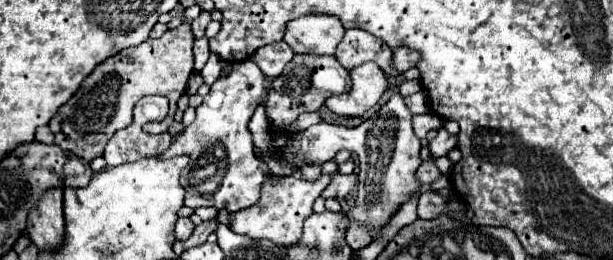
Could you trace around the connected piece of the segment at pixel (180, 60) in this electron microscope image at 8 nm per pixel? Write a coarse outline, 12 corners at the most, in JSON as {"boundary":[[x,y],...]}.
{"boundary":[[189,24],[101,62],[49,122],[91,162],[147,94],[169,98],[193,72]]}

